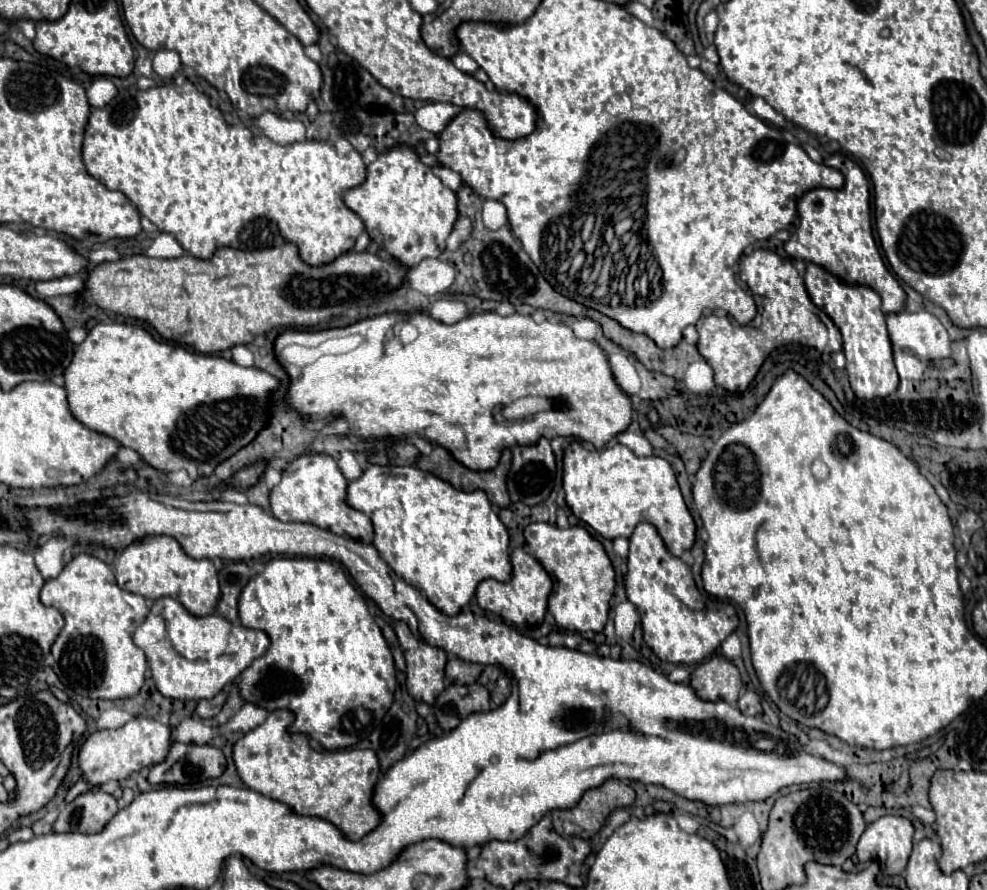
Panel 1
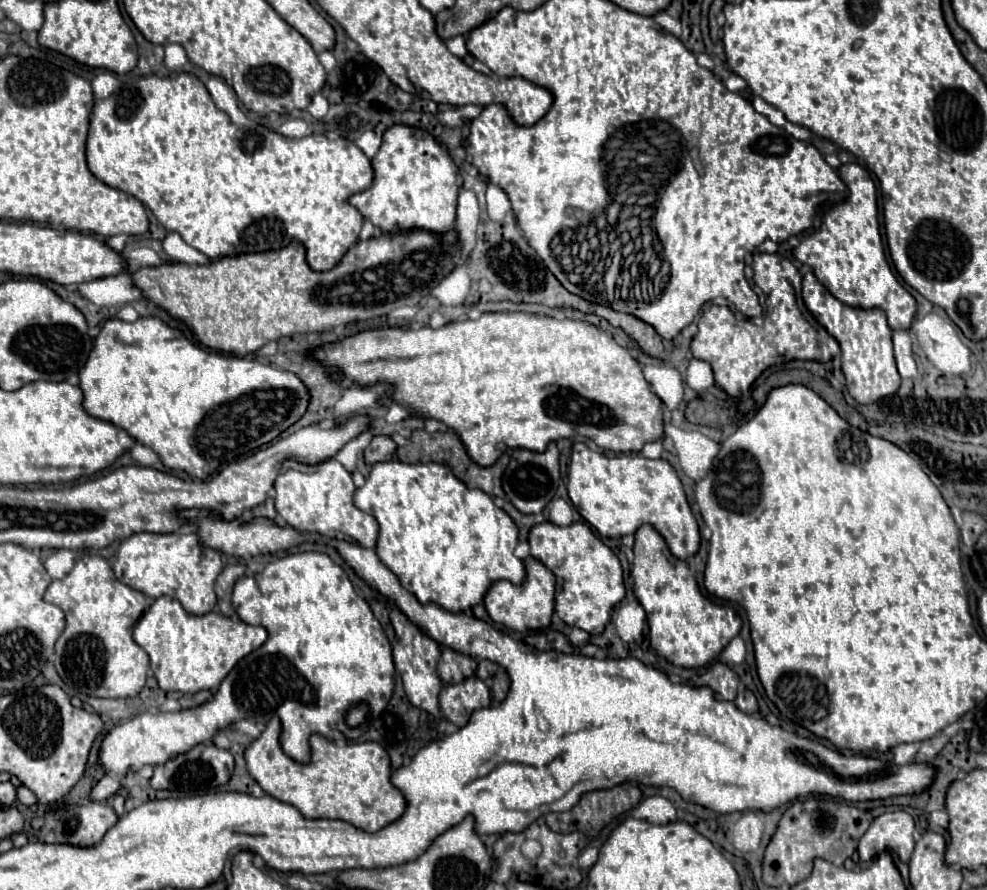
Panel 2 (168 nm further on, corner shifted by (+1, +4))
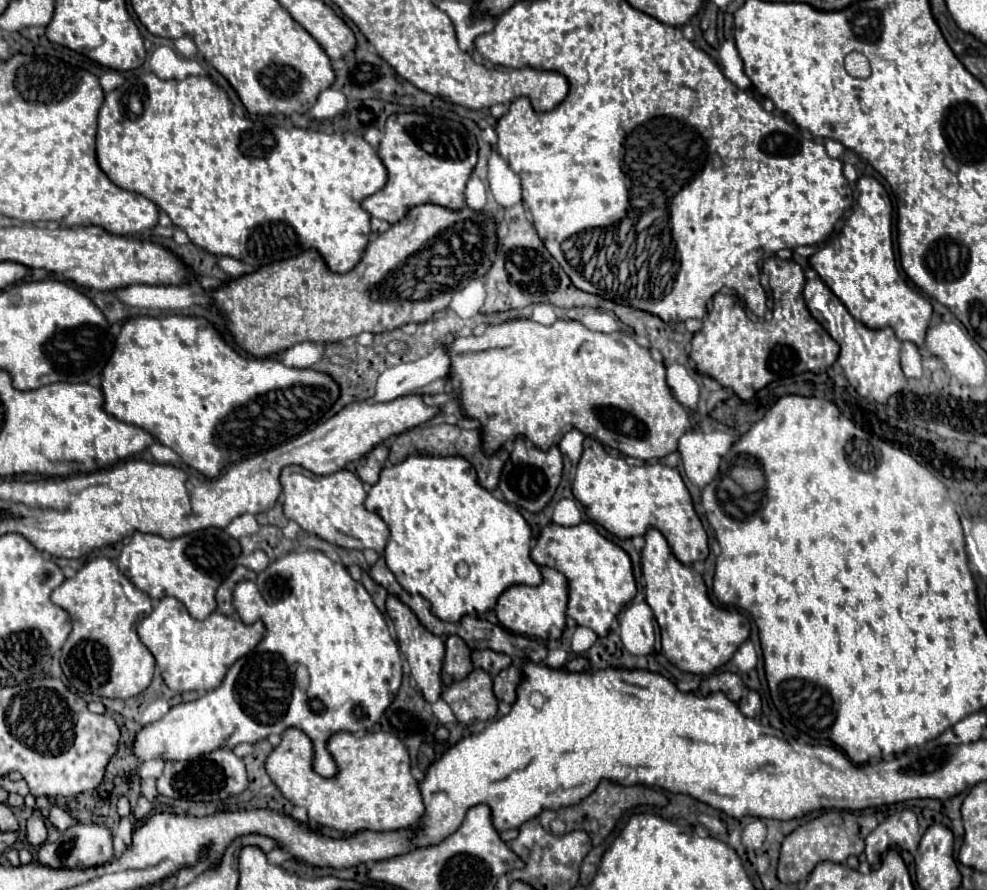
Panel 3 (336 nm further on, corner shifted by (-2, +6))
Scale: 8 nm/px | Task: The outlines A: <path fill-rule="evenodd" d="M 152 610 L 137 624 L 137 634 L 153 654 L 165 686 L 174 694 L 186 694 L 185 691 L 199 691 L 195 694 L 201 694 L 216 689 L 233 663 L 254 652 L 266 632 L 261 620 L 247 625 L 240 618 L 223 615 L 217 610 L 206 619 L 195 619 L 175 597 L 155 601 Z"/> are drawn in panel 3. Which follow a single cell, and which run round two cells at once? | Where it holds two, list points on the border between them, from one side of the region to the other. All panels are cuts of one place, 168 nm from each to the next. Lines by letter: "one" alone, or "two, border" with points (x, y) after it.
A: one

